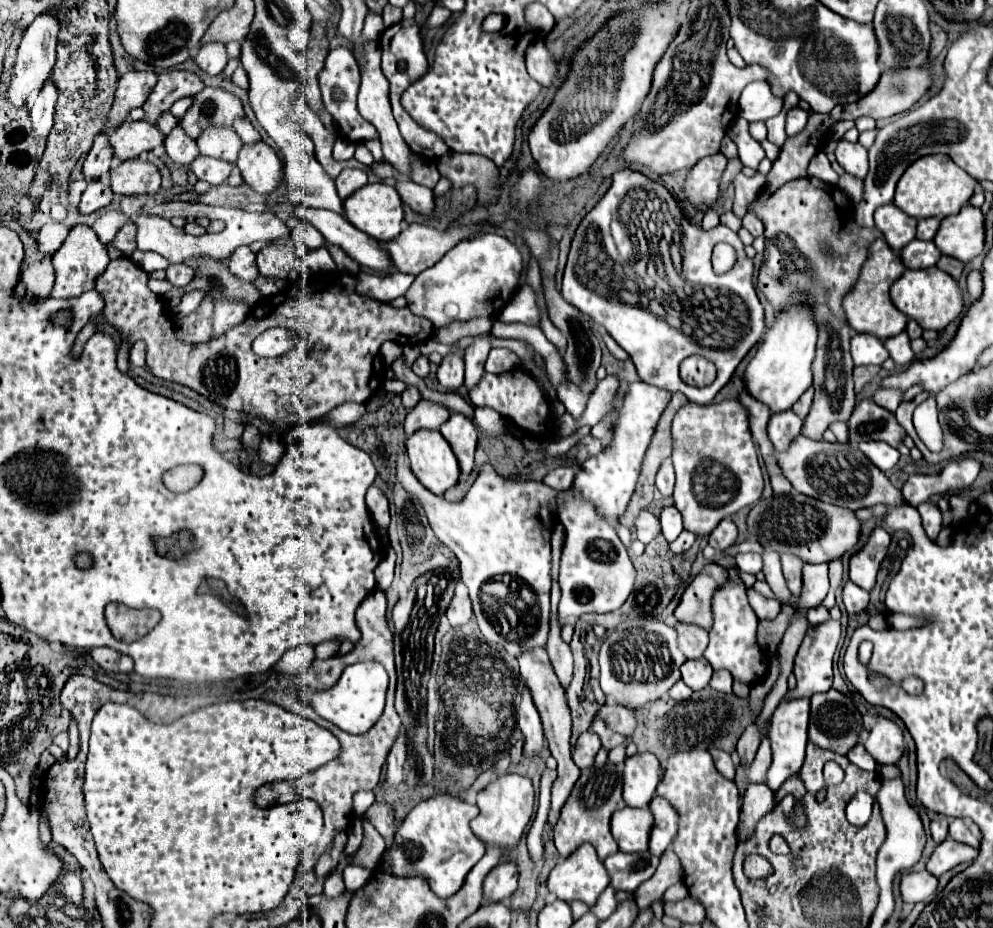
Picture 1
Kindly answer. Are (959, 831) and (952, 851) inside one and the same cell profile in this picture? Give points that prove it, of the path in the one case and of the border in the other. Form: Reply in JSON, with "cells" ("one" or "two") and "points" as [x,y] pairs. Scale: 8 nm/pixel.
{"cells":"two","points":[[950,837],[953,838],[956,842],[961,842],[962,844],[967,844],[968,846],[972,846],[972,848],[978,849]]}

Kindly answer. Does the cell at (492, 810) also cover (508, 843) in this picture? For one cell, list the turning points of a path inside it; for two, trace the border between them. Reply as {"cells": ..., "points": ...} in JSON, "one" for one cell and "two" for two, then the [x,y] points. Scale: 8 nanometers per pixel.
{"cells":"one","points":[[505,819]]}

